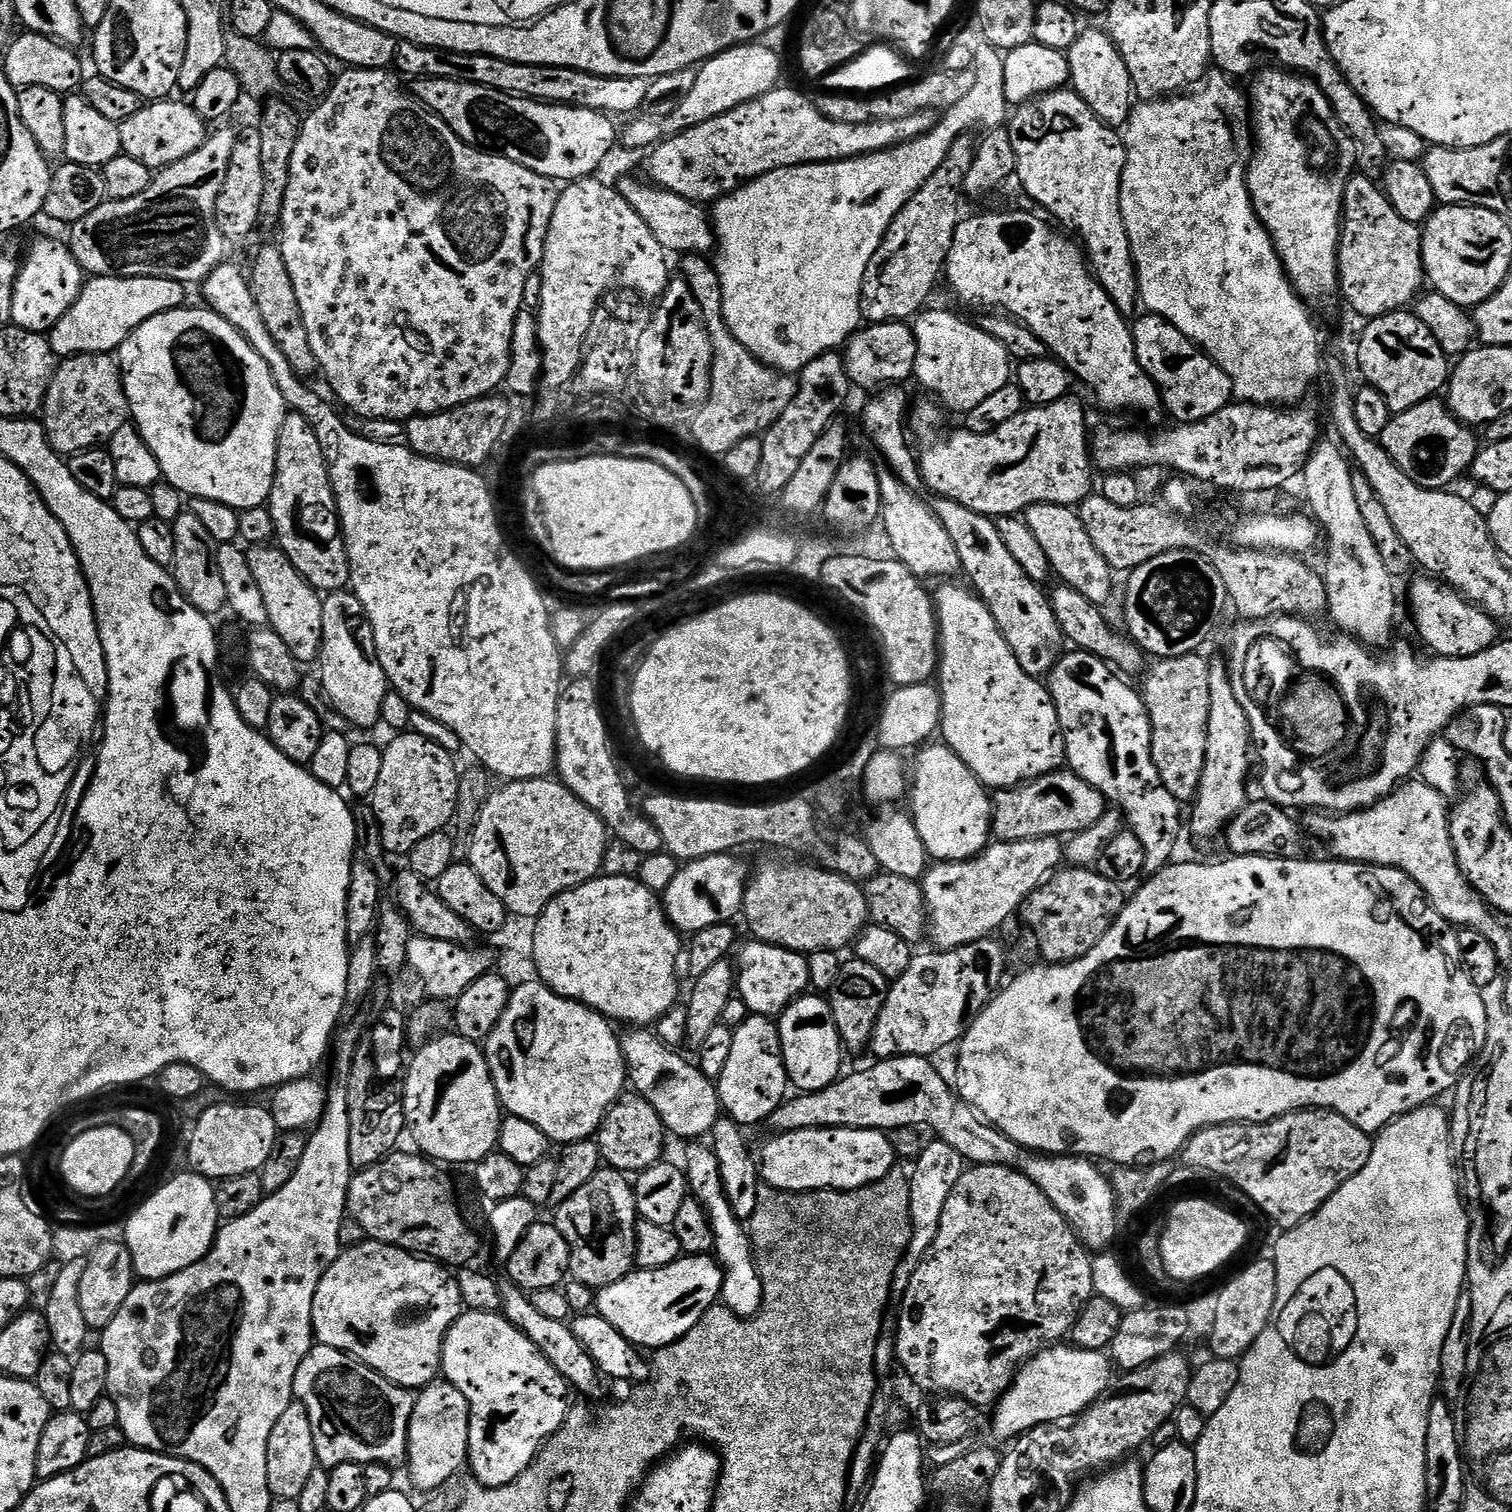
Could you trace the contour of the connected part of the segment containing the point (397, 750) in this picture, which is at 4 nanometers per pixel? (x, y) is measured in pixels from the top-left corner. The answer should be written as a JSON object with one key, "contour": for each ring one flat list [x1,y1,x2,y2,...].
{"contour":[[411,730,391,737,388,748,383,749,382,774,379,775,377,788,371,794,370,803,376,821,380,827,380,843,384,846,385,853,397,852,400,858,407,857,408,853,427,838,429,834,445,831,453,823,458,802,459,778,461,773,456,768,453,753,442,750,434,742]]}

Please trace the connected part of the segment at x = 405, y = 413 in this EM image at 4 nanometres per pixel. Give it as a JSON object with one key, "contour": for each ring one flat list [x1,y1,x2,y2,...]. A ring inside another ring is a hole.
{"contour":[[348,68,335,77,332,81,332,89,324,96,323,100,315,105,316,108,309,116,303,117,298,134,298,146,294,146,294,158,290,158,290,186,286,186,286,202,282,206,282,218,278,229,278,245,282,258,285,259,286,269,289,270,290,279,293,282,294,293,301,306,302,321,305,322,306,334,309,335,310,350,314,352,314,358,319,364,319,371,328,379,332,392,352,412,357,412,364,420,399,420,407,422,414,416,433,416,435,412,445,412,451,408,462,406,471,400,480,400,484,396,491,396,496,388,505,383,510,370,510,354,512,353,512,335,516,321,521,319,524,308,524,291,526,290,526,278,534,274,541,267,544,256,544,243,547,238,547,230,550,226,551,215,558,195,557,185,550,178,542,174,534,174,534,170,526,170,526,166,518,166,518,162,510,162,510,158,501,156,491,150,481,150,471,144,462,142,437,112,425,108,422,101,403,88,401,77,397,73,383,68,382,70,366,70,365,68]]}

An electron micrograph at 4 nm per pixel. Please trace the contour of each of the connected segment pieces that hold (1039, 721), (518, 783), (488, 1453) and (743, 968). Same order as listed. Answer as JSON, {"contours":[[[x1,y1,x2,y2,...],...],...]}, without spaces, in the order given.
{"contours":[[[956,582,941,583,944,585,934,592,936,620,940,623,938,687,942,698,940,732,943,743,958,754,962,762,966,762,966,766,989,790,1019,788,1029,780,1061,771,1066,764,1063,731,1049,689,1018,666,1018,658,1014,658,1014,650,1010,650,1006,638,1002,638,994,614,990,614,975,591,963,583,952,583]],[[559,779,513,780,500,787,492,792,477,819,468,863,478,870,482,882,502,898,513,917,536,918,555,896,601,875,610,832,600,815,583,804]],[[465,1311,456,1319,452,1329,444,1339,444,1349,440,1359,442,1376,453,1384,466,1398,470,1406,470,1442,468,1443,467,1467,472,1468,471,1475,487,1488,501,1488,522,1470,534,1462,534,1458,544,1443,564,1424,568,1417,570,1385,558,1374,558,1370,545,1356,522,1334,515,1324,511,1324,500,1312]],[[753,939,739,949,736,988,738,995,746,1002,749,1013,754,1016,779,1017,797,998,805,995,810,988,808,957,802,952,791,952,789,948,779,948]]]}

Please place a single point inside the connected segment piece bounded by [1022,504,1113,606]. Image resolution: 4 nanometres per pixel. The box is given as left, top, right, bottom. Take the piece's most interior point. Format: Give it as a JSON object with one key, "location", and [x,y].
{"location":[1075,561]}

